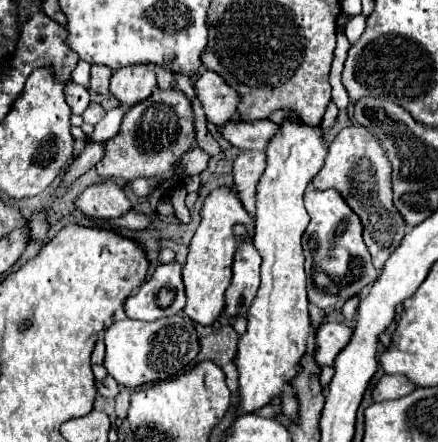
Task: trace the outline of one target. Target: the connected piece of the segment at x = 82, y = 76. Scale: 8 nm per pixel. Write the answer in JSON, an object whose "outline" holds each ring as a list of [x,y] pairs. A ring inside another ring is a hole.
{"outline":[[[82,60],[78,62],[76,70],[72,72],[72,82],[84,86],[86,90],[90,88],[90,64],[88,62],[82,62]]]}

